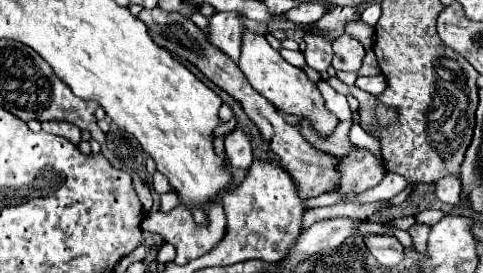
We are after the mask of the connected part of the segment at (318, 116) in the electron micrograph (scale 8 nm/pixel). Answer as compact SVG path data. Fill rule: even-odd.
M245 31L243 35L243 47L241 47L241 57L239 57L239 69L243 71L243 75L247 77L247 81L269 101L277 107L277 111L289 113L299 117L299 121L309 121L309 125L315 129L315 133L319 137L329 137L329 133L333 133L333 129L337 127L339 119L333 117L333 113L329 113L325 109L325 99L321 97L317 85L305 75L303 69L297 69L293 65L289 65L279 51L275 51L265 37L255 35L251 31Z

